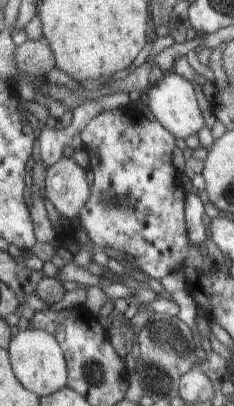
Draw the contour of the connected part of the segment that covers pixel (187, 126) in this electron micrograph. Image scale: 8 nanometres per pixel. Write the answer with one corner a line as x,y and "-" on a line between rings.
176,72
148,92
154,115
166,128
187,139
207,128
207,118
193,81

